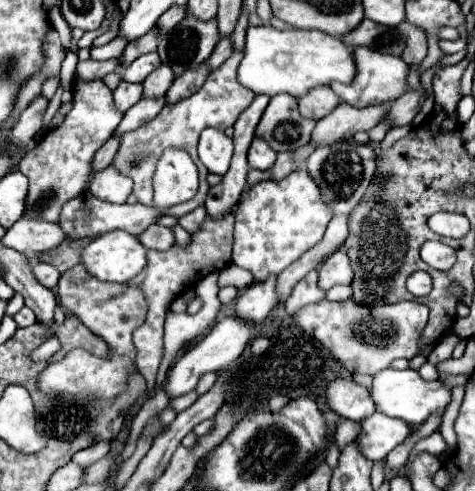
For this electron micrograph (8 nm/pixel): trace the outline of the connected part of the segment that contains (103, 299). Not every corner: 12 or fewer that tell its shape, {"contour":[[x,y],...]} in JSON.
{"contour":[[60,276],[58,296],[110,358],[72,350],[38,386],[50,396],[114,398],[134,368],[146,298],[128,284]]}

